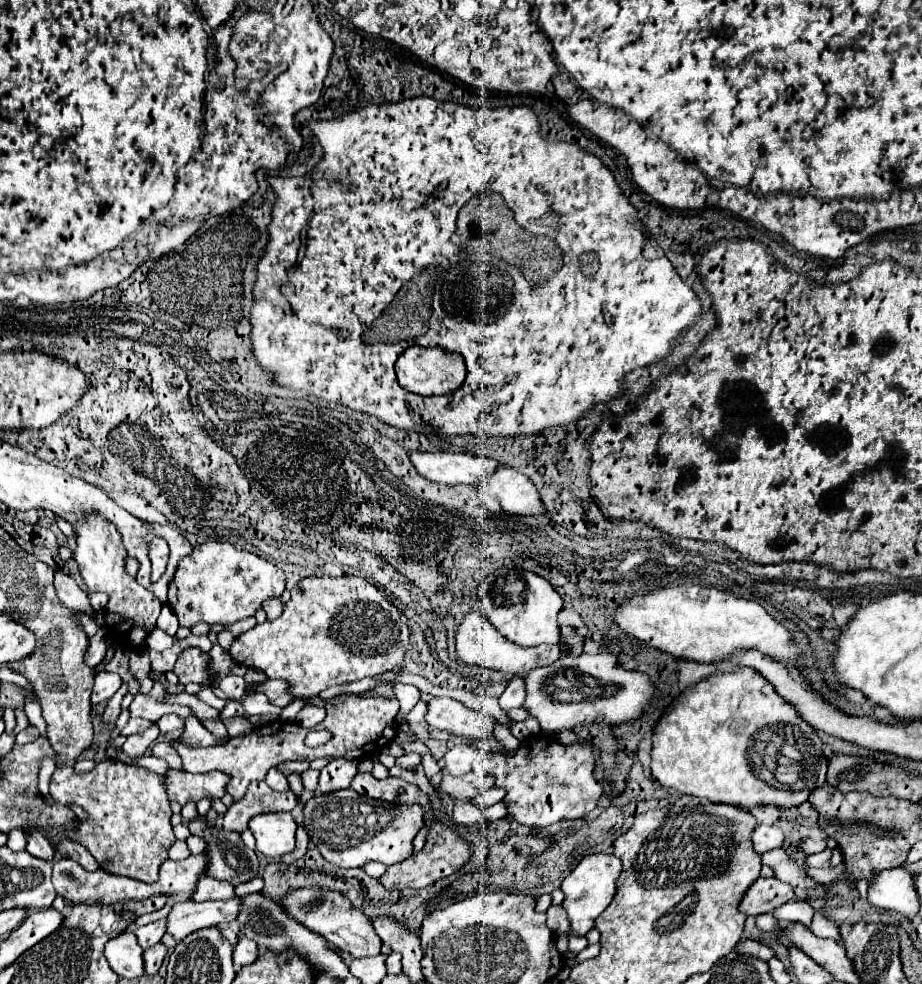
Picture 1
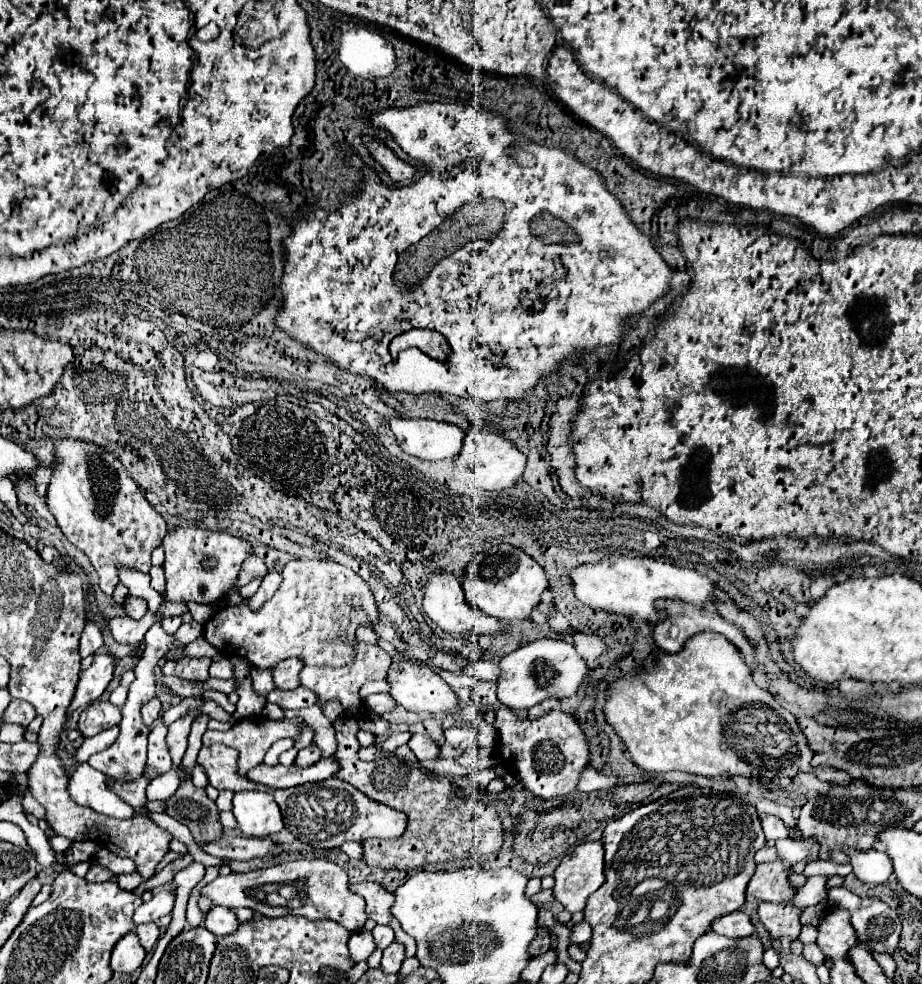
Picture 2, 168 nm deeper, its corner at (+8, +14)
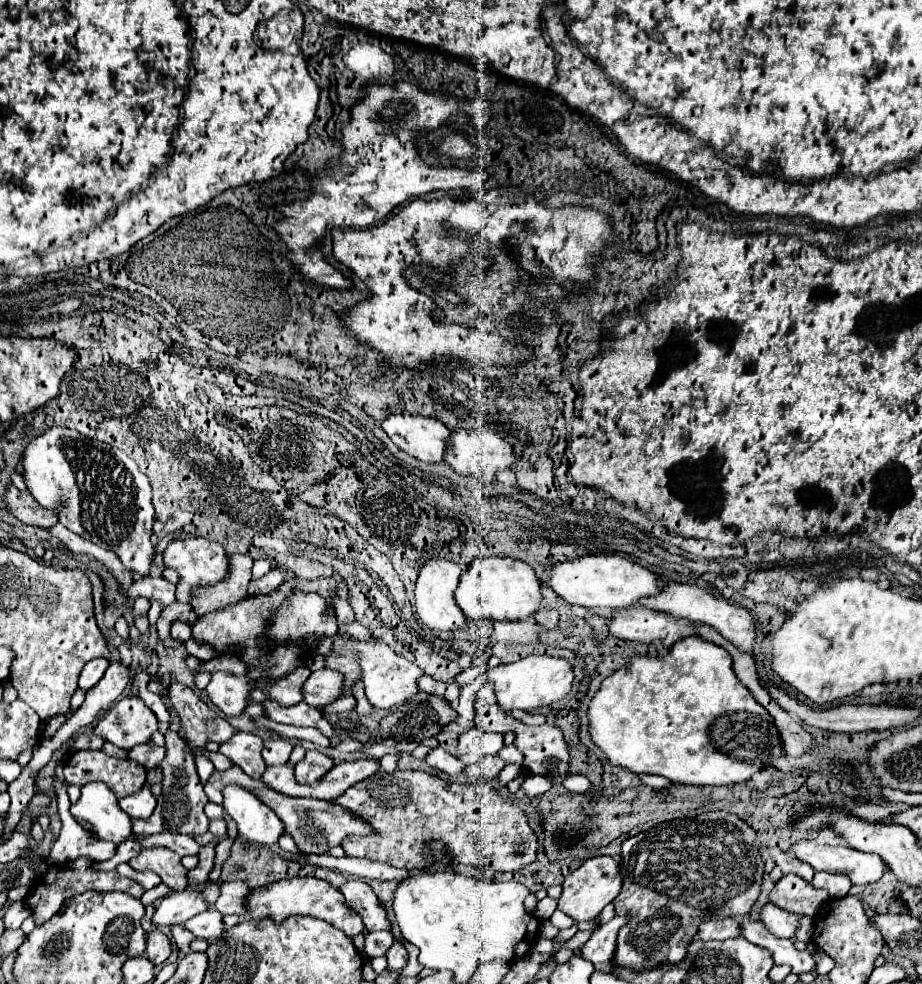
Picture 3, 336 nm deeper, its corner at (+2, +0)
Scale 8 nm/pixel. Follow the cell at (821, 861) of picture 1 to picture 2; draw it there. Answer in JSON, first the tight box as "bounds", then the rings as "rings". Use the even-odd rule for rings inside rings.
{"bounds":[775,840,811,866],"rings":[[[777,840],[775,848],[777,848],[777,856],[791,866],[791,864],[797,864],[797,862],[801,862],[803,858],[807,858],[809,848],[811,848],[811,842],[809,842],[809,840],[805,840],[805,842]]]}

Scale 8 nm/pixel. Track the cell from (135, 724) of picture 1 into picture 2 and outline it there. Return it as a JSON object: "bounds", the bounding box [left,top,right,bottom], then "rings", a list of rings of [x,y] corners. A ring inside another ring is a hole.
{"bounds":[79,702,121,736],"rings":[[[93,702],[89,704],[79,718],[79,730],[83,736],[95,736],[107,728],[113,728],[121,722],[121,708],[111,702]]]}

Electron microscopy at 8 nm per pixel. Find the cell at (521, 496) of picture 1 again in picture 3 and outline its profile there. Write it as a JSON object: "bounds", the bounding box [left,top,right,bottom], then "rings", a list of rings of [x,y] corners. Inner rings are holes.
{"bounds":[447,430,515,484],"rings":[[[455,430],[451,434],[451,448],[447,450],[447,464],[453,466],[453,470],[459,476],[473,478],[481,484],[497,484],[497,474],[501,470],[509,470],[515,462],[515,454],[511,444],[507,444],[501,436],[497,436],[493,430]]]}

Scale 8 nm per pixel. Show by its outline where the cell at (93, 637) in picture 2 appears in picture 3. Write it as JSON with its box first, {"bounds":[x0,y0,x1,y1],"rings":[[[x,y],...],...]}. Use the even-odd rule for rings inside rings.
{"bounds":[79,658,109,690],"rings":[[[107,658],[89,660],[89,662],[85,664],[81,676],[79,676],[79,686],[81,686],[83,690],[89,690],[91,686],[95,686],[95,684],[101,680],[103,672],[107,670],[107,666],[109,666],[109,660],[107,660]]]}

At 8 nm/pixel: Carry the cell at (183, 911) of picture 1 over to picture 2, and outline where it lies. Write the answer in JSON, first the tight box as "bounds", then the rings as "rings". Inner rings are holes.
{"bounds":[201,858,367,932],"rings":[[[303,858],[263,870],[251,870],[245,874],[219,876],[211,884],[207,884],[201,890],[201,894],[209,896],[213,904],[227,908],[245,906],[267,918],[277,918],[291,912],[293,916],[301,914],[309,920],[323,920],[323,918],[335,920],[349,932],[361,930],[363,924],[367,922],[365,900],[361,900],[361,896],[349,890],[347,872],[339,868],[335,862],[325,858]]]}

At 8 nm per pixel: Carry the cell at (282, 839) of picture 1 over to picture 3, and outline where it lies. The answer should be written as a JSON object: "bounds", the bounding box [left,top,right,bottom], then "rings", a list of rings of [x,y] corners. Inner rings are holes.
{"bounds":[223,786,283,846],"rings":[[[227,786],[223,790],[223,806],[225,812],[237,822],[239,836],[243,836],[251,844],[273,846],[279,842],[283,834],[283,822],[279,822],[277,814],[259,802],[249,790],[241,786]]]}

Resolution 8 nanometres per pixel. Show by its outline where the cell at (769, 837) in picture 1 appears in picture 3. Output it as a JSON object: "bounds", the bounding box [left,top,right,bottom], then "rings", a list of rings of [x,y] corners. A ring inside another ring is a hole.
{"bounds":[789,840,885,884],"rings":[[[799,840],[789,854],[811,864],[815,870],[843,874],[853,884],[873,884],[885,874],[885,864],[875,854],[863,854],[849,846],[829,846],[815,840]]]}

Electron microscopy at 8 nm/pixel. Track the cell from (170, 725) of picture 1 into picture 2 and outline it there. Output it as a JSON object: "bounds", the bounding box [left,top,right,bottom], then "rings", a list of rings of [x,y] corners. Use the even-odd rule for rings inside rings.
{"bounds":[141,698,161,726],"rings":[[[151,698],[147,704],[141,706],[141,718],[145,726],[151,726],[157,718],[159,718],[159,710],[161,710],[161,702],[157,698]]]}

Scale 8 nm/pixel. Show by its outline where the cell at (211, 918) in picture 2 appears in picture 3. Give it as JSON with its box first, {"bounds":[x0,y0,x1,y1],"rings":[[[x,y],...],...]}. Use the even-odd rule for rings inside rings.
{"bounds":[185,908,225,942],"rings":[[[211,908],[205,910],[201,914],[197,914],[195,918],[189,918],[185,922],[185,928],[189,932],[193,932],[197,938],[205,938],[209,942],[219,940],[225,934],[225,926],[223,926],[223,916],[219,910]]]}

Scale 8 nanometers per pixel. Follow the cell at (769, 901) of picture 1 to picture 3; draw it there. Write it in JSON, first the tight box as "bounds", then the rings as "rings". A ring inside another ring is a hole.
{"bounds":[769,874,827,916],"rings":[[[795,874],[783,876],[769,894],[769,902],[777,908],[807,916],[815,916],[827,900],[827,890],[817,890]]]}

